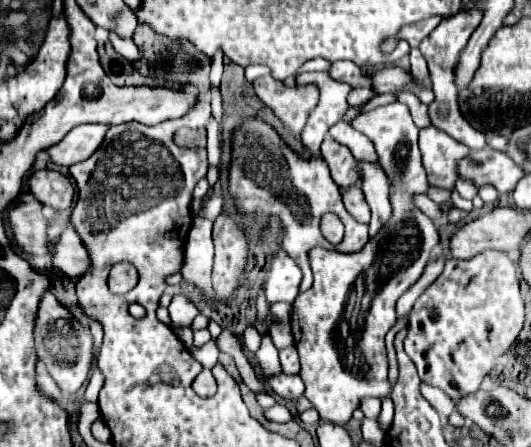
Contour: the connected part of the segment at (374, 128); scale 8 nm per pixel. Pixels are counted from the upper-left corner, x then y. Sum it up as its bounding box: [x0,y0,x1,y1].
[292,102,438,424]

